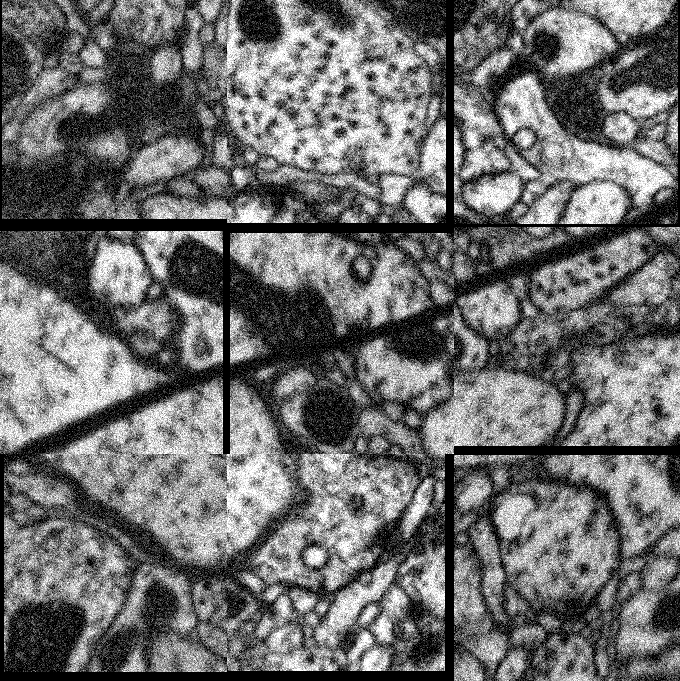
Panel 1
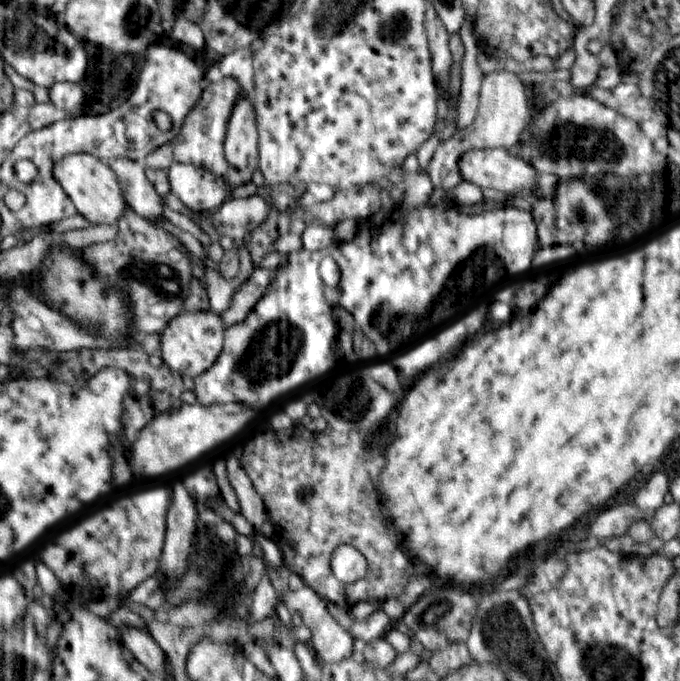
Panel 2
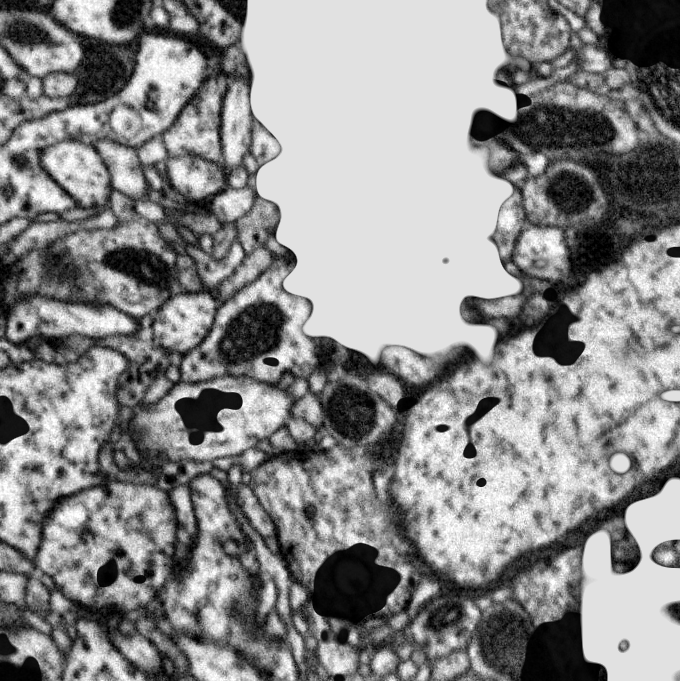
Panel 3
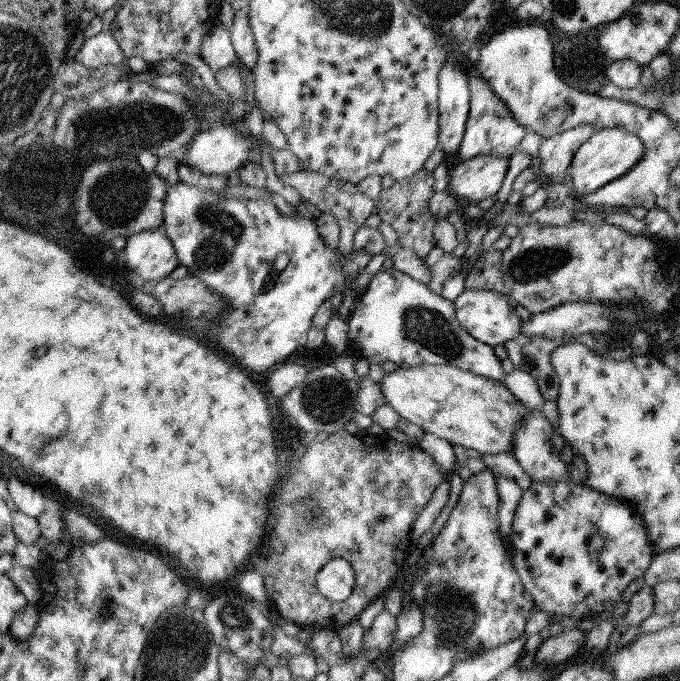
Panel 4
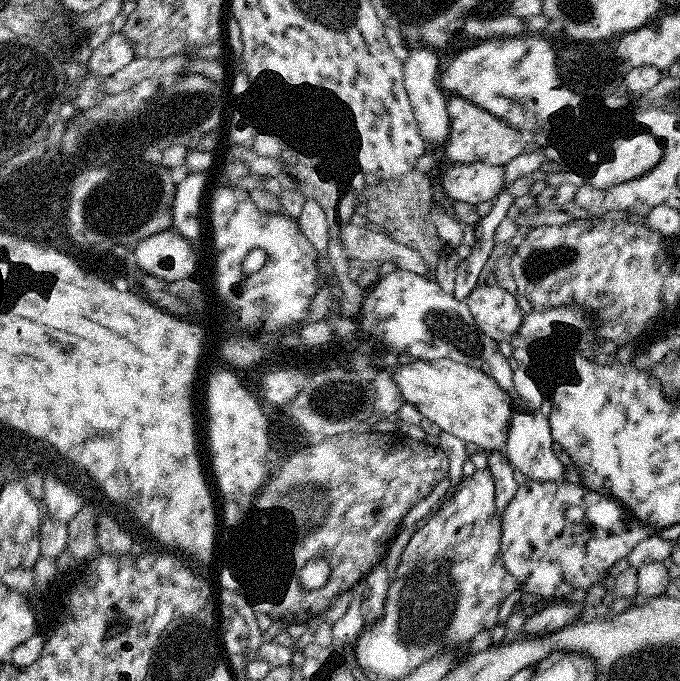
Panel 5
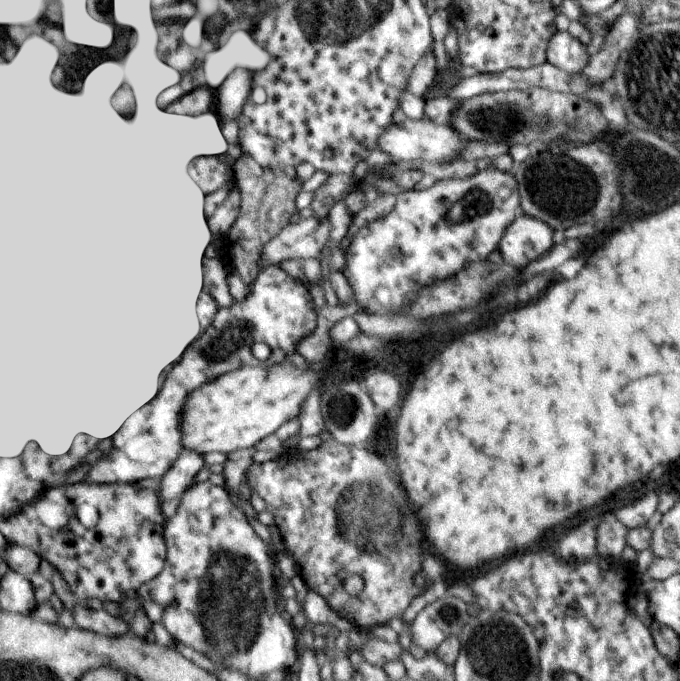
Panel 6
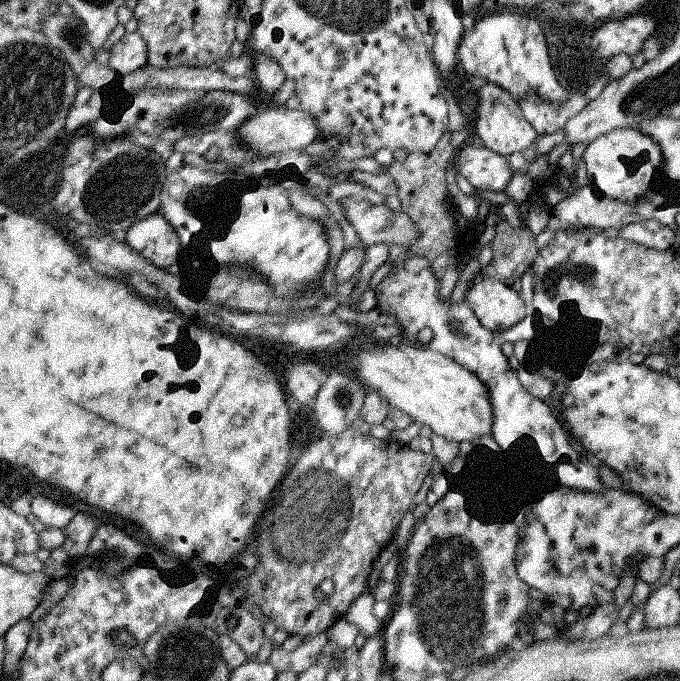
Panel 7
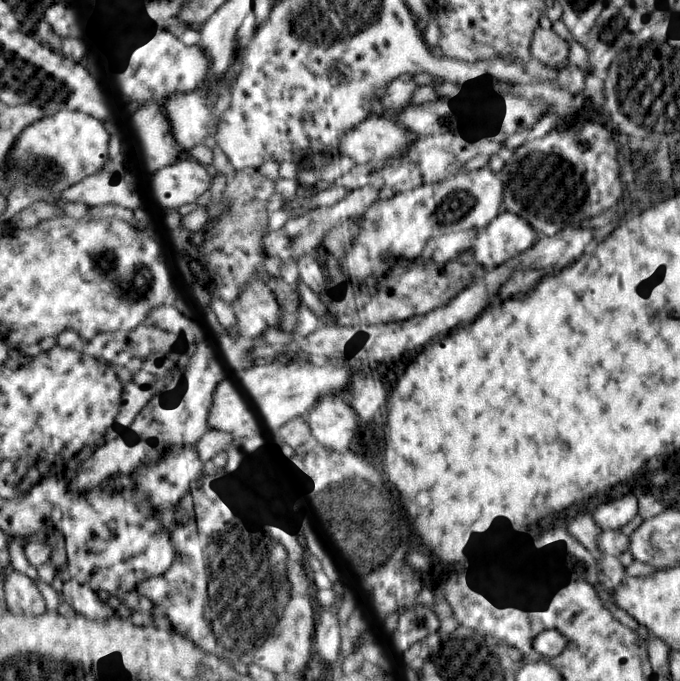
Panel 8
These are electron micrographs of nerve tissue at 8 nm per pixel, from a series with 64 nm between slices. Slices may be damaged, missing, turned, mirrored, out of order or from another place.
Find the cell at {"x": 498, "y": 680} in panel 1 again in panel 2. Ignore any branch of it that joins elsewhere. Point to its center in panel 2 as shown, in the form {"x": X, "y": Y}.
{"x": 150, "y": 653}

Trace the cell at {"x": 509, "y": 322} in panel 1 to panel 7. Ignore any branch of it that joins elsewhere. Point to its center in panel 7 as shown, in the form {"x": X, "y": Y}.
{"x": 495, "y": 306}

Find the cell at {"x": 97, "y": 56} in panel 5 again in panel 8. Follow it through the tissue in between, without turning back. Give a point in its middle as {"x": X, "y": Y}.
{"x": 549, "y": 47}

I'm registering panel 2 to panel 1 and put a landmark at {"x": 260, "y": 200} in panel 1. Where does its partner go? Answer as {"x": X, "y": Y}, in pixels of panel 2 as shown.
{"x": 410, "y": 215}

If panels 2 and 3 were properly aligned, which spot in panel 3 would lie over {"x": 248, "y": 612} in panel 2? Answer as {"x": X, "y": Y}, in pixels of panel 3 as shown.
{"x": 253, "y": 623}

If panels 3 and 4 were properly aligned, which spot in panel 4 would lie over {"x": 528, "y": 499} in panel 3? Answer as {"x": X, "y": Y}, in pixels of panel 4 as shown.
{"x": 145, "y": 488}

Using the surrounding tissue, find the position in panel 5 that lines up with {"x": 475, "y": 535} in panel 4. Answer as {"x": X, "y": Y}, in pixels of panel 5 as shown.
{"x": 464, "y": 526}

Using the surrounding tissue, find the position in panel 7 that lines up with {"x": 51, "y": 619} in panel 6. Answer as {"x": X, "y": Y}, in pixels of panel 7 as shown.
{"x": 628, "y": 632}

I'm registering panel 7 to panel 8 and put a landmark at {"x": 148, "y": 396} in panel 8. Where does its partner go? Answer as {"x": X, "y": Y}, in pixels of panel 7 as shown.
{"x": 545, "y": 401}

